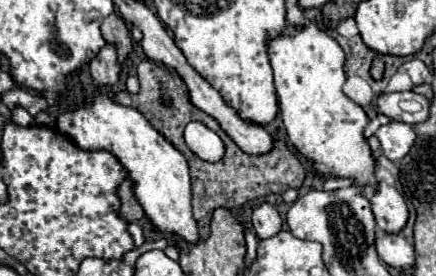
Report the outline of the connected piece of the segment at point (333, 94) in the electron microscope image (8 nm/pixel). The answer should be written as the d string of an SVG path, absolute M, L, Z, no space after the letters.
M309 21L295 35L283 33L269 43L281 117L293 147L303 153L321 175L349 179L355 187L377 189L375 157L363 135L369 117L343 93L345 53L317 23Z

